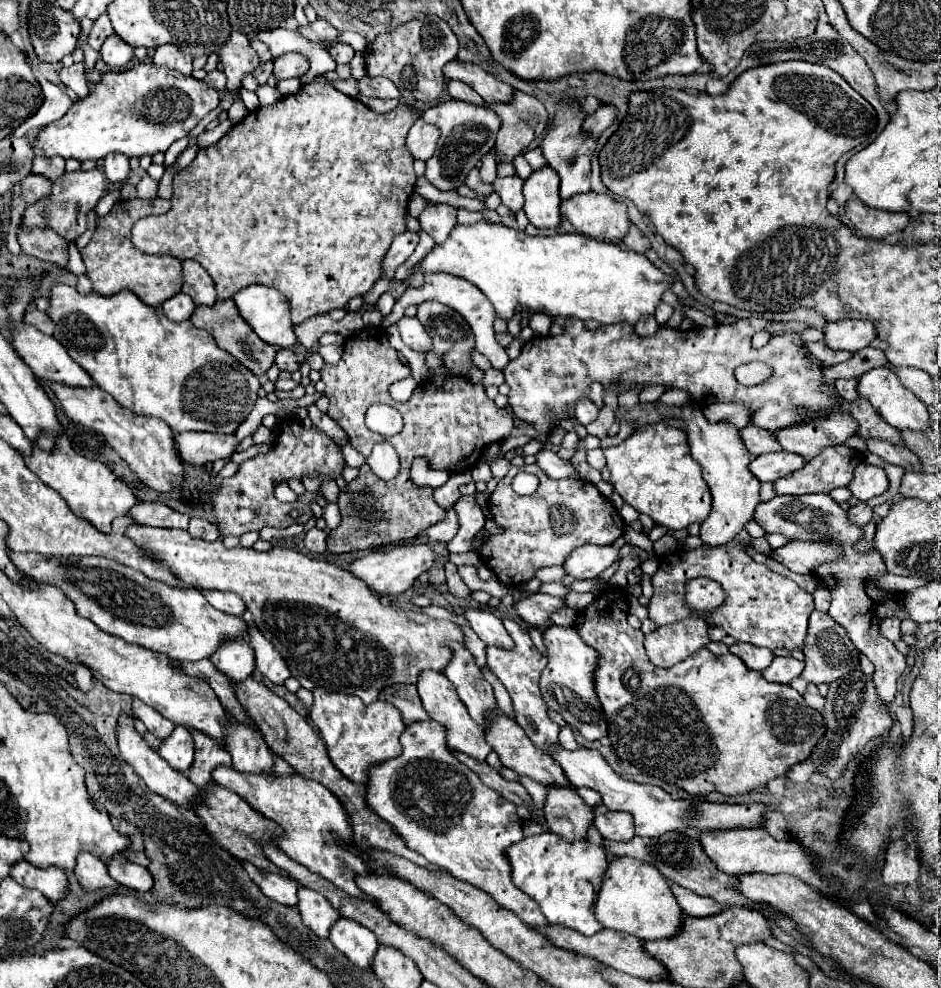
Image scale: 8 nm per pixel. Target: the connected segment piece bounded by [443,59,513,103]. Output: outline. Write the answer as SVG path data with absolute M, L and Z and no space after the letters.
M453 59L451 63L445 65L443 73L447 79L457 79L457 81L467 83L485 99L485 103L511 103L513 101L513 87L495 79L493 75L489 75L487 71L483 71L481 67L473 63L461 63Z

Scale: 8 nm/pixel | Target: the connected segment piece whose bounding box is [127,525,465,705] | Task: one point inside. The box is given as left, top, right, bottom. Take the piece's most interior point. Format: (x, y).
(333, 633)

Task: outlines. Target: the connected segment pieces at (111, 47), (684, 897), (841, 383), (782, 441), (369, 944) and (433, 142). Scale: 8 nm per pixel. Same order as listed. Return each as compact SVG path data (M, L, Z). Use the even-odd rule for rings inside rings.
M111 35L101 47L101 59L109 67L113 67L113 71L119 71L133 61L133 47L129 47L127 43L121 43L121 37Z
M675 883L671 885L671 891L673 891L675 899L679 901L681 909L685 911L685 915L689 915L689 917L707 917L707 915L713 915L713 913L721 911L721 905L717 905L713 899L699 897L693 891L683 889Z
M837 379L835 381L835 389L839 393L839 397L843 397L845 401L853 401L859 397L857 393L857 379Z
M841 405L839 411L833 411L829 415L795 423L785 429L771 431L777 439L777 443L783 447L783 451L797 453L805 459L811 459L821 453L823 447L829 445L841 445L847 437L857 433L857 423L851 417L851 413Z
M345 917L331 927L329 939L359 969L369 969L379 949L379 941L373 931L365 931L365 927Z
M419 119L407 135L407 149L411 151L411 155L415 159L427 161L427 159L431 159L431 155L437 147L439 135L441 135L441 131L437 127L433 127L433 125L425 123L423 119Z

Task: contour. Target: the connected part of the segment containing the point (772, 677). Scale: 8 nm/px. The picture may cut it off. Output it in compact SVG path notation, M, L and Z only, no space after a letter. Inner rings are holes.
M775 657L773 663L765 669L763 677L767 681L775 681L775 683L791 683L791 679L799 677L803 671L803 661L789 657Z

